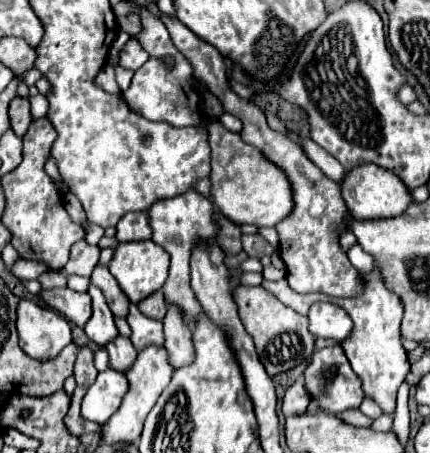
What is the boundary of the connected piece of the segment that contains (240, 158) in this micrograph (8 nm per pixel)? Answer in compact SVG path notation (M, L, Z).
M221 122L209 124L209 144L211 144L211 196L219 206L223 216L235 224L255 224L255 226L277 226L293 212L293 190L287 174L265 158L261 150L249 146L239 134L223 128Z

